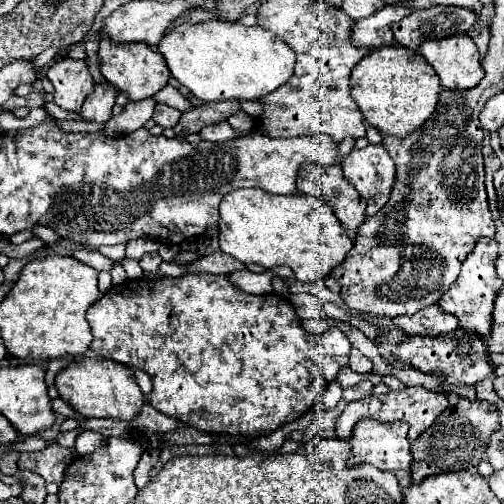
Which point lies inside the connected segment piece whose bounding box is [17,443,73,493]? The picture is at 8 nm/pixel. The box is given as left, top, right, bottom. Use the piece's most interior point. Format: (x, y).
(50, 463)

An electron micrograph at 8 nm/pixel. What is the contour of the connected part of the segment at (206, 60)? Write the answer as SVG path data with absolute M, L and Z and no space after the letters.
M207 21L197 27L183 23L161 39L157 51L165 57L171 75L201 101L261 99L261 97L273 93L277 87L285 85L293 77L293 67L295 67L293 49L289 45L281 43L281 39L277 39L273 33L269 33L257 25L247 27L247 25L229 23L229 21Z

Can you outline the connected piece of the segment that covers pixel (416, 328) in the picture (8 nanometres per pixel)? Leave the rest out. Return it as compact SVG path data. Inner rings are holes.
M429 305L411 317L395 317L393 323L407 335L441 335L455 331L459 327L457 317L439 309L439 305Z

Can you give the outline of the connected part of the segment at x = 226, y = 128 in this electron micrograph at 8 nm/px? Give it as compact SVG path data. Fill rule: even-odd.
M221 121L221 123L213 123L209 127L203 127L201 137L207 141L229 141L229 139L239 137L239 133L227 121Z

